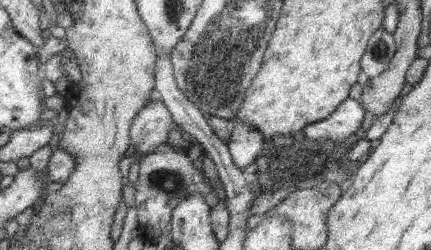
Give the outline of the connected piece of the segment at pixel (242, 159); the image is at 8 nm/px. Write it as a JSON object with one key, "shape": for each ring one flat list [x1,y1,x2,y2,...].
{"shape":[[232,120,231,136,228,144,232,159,236,165,243,170,246,165,250,165,261,153,262,145,265,142,262,132,250,124,237,120]]}

